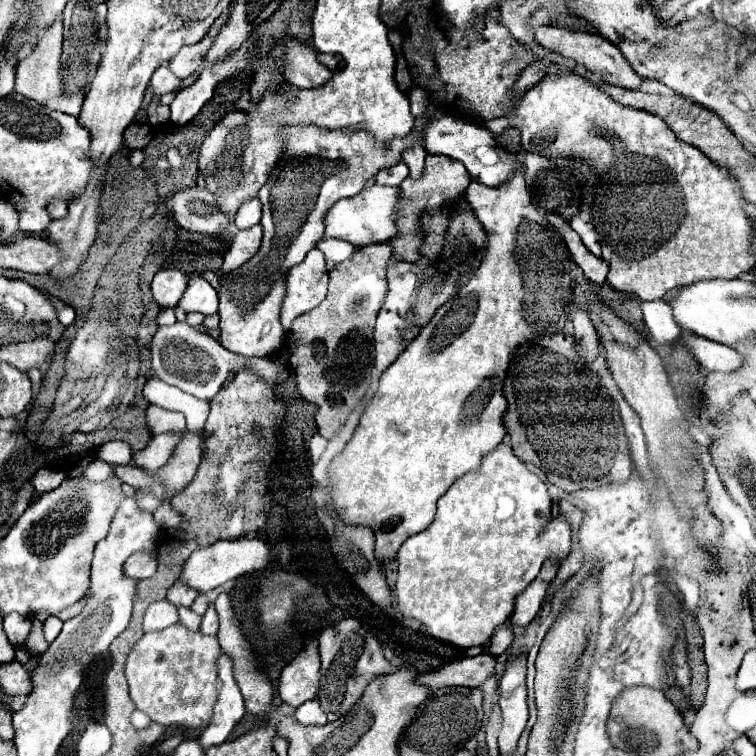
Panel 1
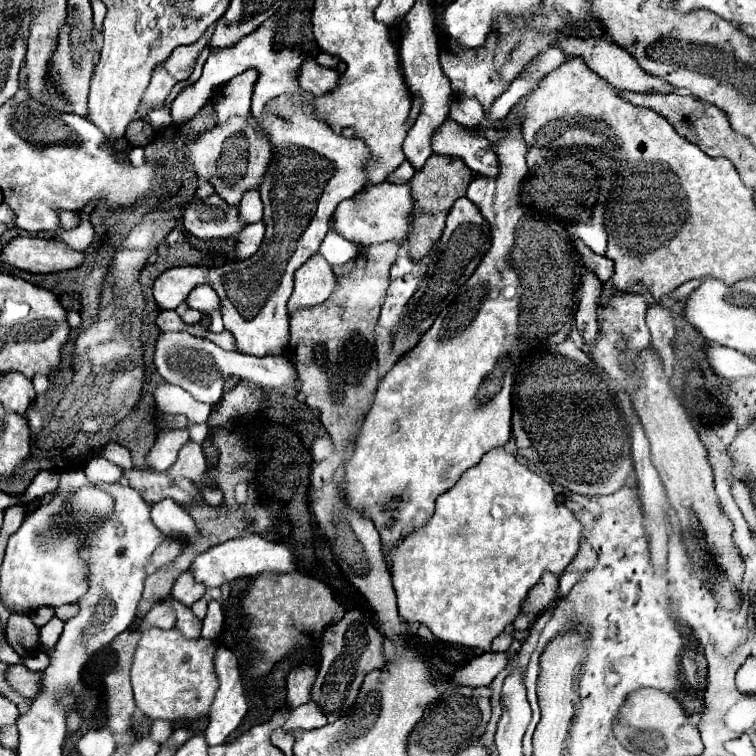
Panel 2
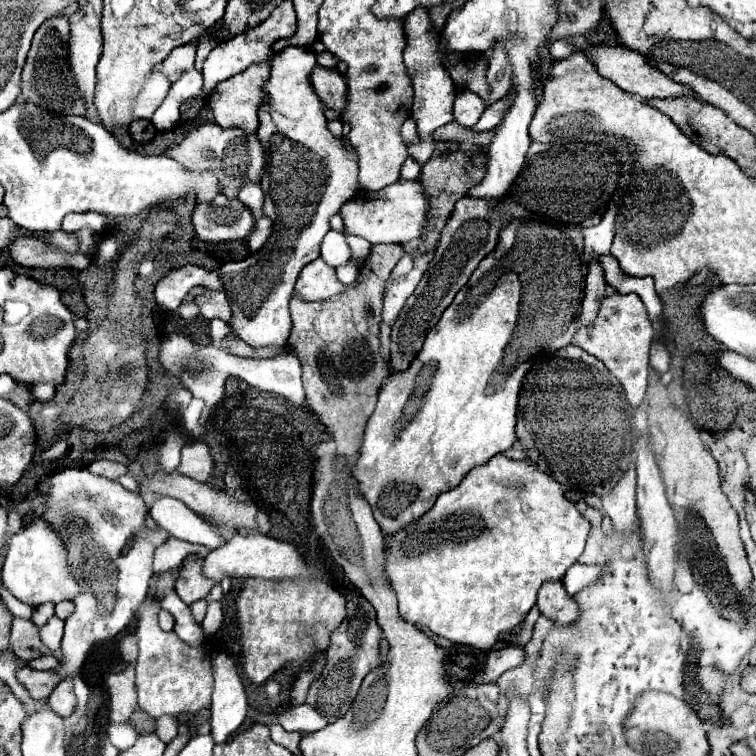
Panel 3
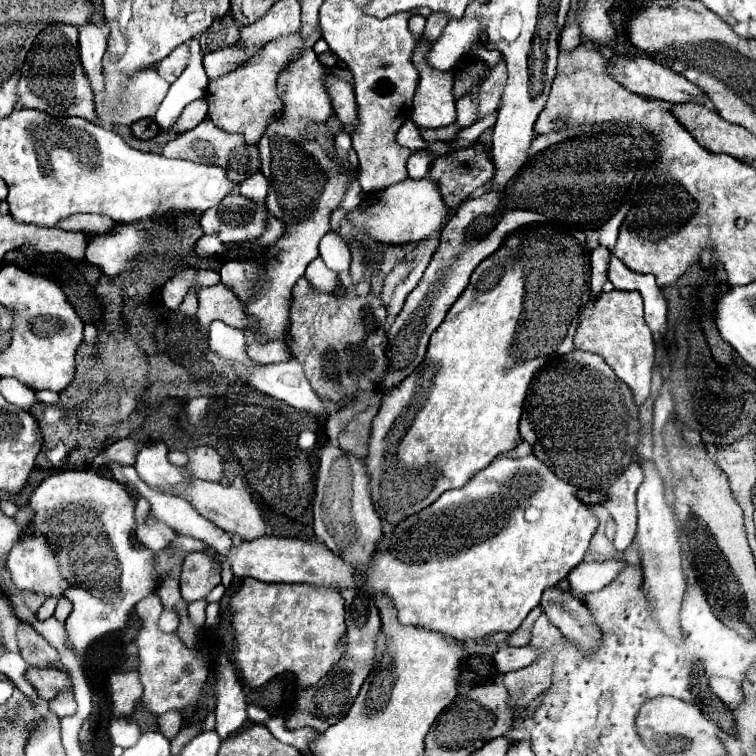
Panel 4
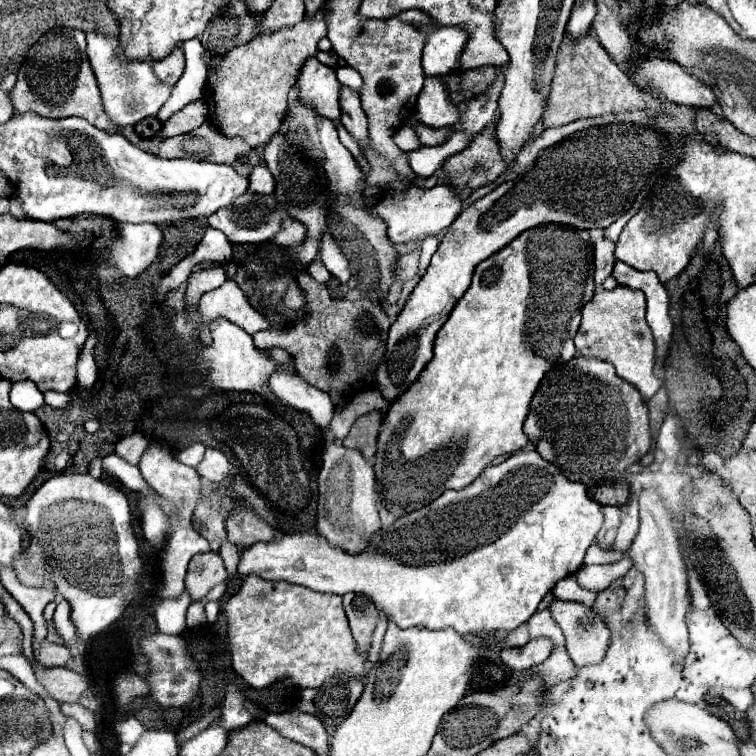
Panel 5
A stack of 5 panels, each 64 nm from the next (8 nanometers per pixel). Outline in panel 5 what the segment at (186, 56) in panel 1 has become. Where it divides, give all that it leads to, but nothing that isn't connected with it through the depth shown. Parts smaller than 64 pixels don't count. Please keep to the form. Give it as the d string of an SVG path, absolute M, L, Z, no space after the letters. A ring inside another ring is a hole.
M174 48L164 60L156 60L152 64L154 68L154 74L168 86L174 86L182 72L184 72L184 52L180 48Z

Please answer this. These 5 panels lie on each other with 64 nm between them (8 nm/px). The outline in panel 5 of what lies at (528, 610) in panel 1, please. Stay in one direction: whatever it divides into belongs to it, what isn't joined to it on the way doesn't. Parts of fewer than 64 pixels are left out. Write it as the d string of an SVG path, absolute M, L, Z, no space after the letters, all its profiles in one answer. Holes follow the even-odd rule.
M554 598L550 604L554 620L566 636L566 650L576 666L598 664L610 644L608 626L596 620L592 628L586 626L586 606L580 602L562 602Z

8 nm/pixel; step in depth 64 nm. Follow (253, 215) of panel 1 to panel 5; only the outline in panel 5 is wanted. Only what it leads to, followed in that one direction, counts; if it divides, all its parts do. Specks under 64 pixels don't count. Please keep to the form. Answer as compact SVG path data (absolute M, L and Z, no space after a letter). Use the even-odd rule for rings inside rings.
M258 164L250 174L250 192L254 194L272 194L276 188L276 180L266 164Z

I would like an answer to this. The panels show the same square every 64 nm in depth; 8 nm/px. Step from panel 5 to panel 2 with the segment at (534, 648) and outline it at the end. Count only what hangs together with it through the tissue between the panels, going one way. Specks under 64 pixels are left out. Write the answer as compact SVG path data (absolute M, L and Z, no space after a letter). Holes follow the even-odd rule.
M486 652L472 662L464 664L456 674L454 682L464 686L490 686L492 680L514 660L510 652Z

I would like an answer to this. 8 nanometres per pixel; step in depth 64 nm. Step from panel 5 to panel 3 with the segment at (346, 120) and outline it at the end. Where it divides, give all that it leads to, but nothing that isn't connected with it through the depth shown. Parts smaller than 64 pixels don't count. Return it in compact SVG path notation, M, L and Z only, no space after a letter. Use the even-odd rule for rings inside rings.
M316 66L316 70L310 76L312 86L316 88L316 94L320 96L320 100L336 110L338 114L344 112L346 108L346 96L348 96L348 86L342 74L338 74L336 70L328 70L322 66Z

